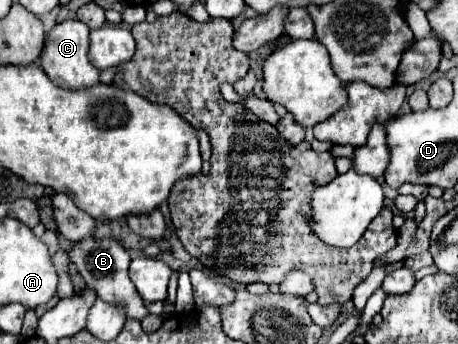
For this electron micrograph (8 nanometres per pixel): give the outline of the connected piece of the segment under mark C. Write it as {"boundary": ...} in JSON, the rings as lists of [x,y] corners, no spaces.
{"boundary":[[[68,18],[64,22],[58,22],[46,36],[46,44],[40,56],[40,66],[48,74],[48,78],[68,90],[78,90],[78,88],[90,88],[100,82],[100,70],[96,70],[90,60],[88,60],[88,34],[90,28],[74,18]]]}

